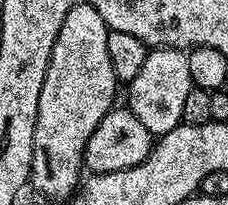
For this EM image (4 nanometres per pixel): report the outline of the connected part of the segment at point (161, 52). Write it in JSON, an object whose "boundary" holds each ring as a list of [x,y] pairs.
{"boundary":[[[154,48],[147,54],[147,62],[143,62],[139,74],[128,81],[127,107],[135,114],[135,118],[139,118],[139,122],[143,122],[143,126],[147,126],[150,136],[160,138],[182,123],[183,106],[187,103],[187,94],[194,86],[189,57],[182,49]]]}

